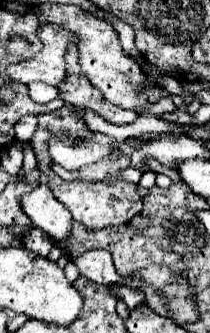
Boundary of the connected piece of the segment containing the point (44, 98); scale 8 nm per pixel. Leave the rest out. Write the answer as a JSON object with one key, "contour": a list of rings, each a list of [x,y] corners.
{"contour":[[[31,82],[29,84],[29,96],[39,104],[47,104],[59,96],[59,90],[55,86],[49,86],[43,82]]]}

